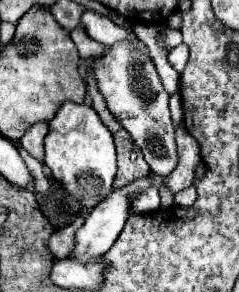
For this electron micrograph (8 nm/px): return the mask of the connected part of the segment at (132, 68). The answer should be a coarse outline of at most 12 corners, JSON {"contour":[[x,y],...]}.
{"contour":[[145,44],[107,50],[95,78],[151,170],[177,166],[169,94]]}

